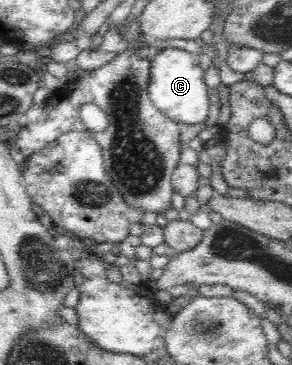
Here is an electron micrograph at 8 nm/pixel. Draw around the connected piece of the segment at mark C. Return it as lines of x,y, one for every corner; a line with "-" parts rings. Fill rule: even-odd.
164,48
152,60
150,69
149,96
154,105
172,121
196,125
208,119
210,93
206,85
204,70
199,64
199,55
178,48

